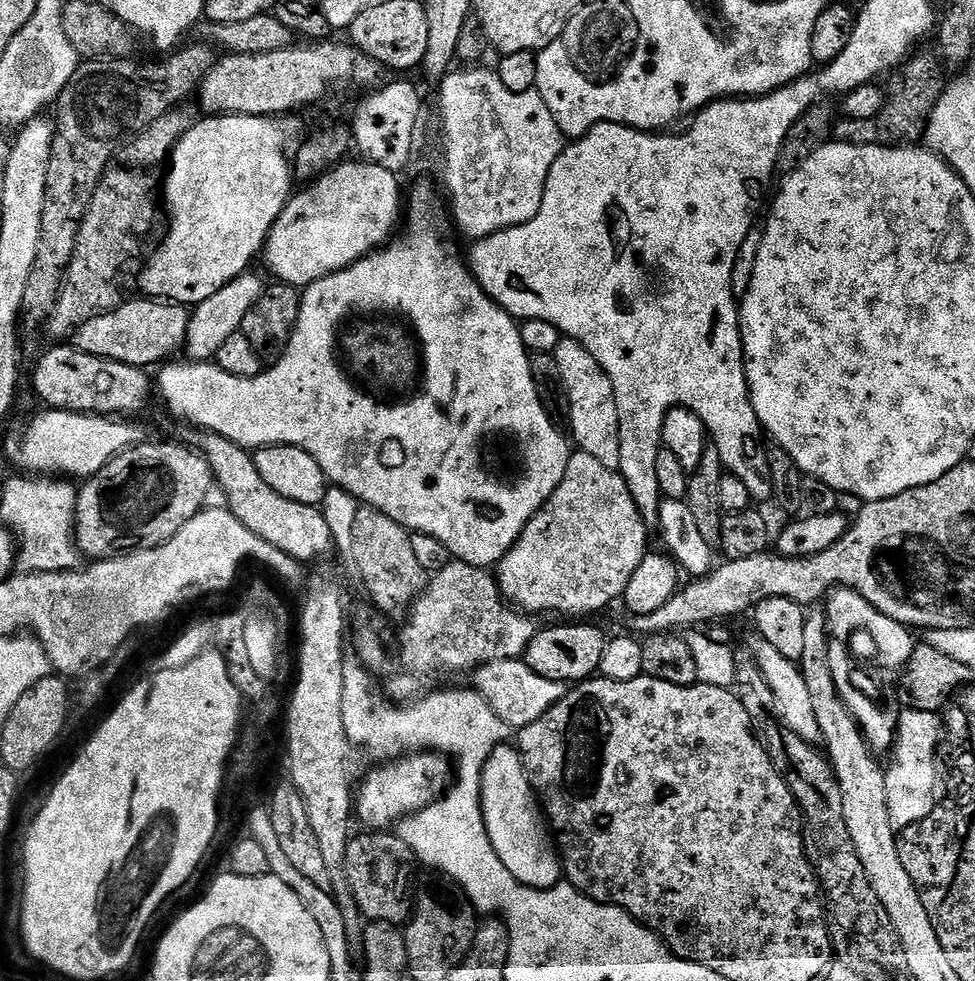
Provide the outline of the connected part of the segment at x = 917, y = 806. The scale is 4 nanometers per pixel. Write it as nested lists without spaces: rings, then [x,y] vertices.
[[[934,712],[899,713],[896,725],[896,739],[891,749],[892,765],[887,765],[886,794],[893,829],[899,830],[929,816],[937,807],[938,792],[932,789],[932,749],[936,743],[936,732],[942,720]]]

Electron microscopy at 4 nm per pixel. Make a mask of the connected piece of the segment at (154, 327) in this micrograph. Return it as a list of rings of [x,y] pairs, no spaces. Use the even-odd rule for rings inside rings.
[[[125,299],[113,312],[103,312],[90,318],[83,326],[76,329],[75,347],[98,358],[126,362],[130,366],[145,370],[151,369],[151,364],[160,366],[171,361],[175,357],[172,355],[176,351],[179,353],[184,347],[189,309],[185,305],[166,300],[139,299]]]

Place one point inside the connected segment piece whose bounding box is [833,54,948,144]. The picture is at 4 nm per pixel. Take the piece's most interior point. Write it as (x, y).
(909, 102)

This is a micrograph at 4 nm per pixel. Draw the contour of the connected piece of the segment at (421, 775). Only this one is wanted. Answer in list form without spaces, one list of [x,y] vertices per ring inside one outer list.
[[[431,750],[405,754],[391,762],[381,763],[364,781],[354,796],[354,812],[368,830],[388,830],[405,816],[439,800],[454,780],[454,768],[449,757]]]

